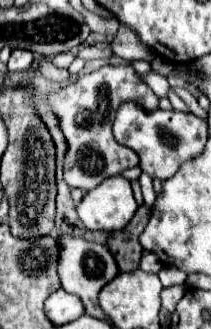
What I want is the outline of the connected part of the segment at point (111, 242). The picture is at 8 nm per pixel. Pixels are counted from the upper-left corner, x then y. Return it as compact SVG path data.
M141 204L133 220L123 230L109 234L107 248L111 250L121 272L131 272L139 268L139 260L143 254L143 248L139 244L139 234L145 230L149 216L151 216L151 208L147 204Z

